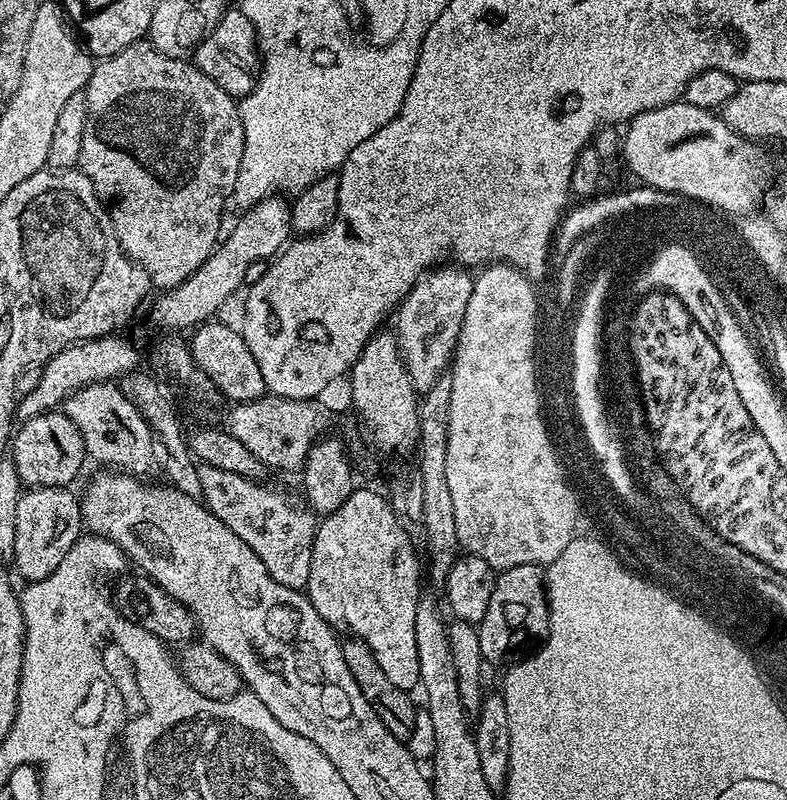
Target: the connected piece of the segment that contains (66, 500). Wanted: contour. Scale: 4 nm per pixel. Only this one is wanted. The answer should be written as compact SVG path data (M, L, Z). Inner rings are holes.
M28 488L21 491L18 502L18 523L14 525L14 550L10 560L25 577L25 581L41 580L58 566L62 558L70 554L74 542L82 535L82 517L80 514L81 497L67 488Z

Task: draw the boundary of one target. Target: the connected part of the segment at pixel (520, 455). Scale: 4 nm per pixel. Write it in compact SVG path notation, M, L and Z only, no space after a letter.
M489 264L483 269L484 272L472 281L472 293L470 303L466 306L466 318L462 318L462 330L456 340L456 354L450 365L450 408L449 408L449 434L446 446L446 479L450 486L451 497L454 500L455 529L457 530L457 542L465 553L477 556L495 570L513 568L514 566L526 566L538 564L547 566L553 564L570 546L570 542L577 535L576 524L578 517L573 513L573 500L569 495L573 485L564 477L565 465L556 455L556 448L549 436L549 428L545 424L544 417L537 416L536 392L533 385L538 379L532 374L532 327L533 317L538 312L536 306L536 292L533 281L529 280L523 272L512 268L508 264Z

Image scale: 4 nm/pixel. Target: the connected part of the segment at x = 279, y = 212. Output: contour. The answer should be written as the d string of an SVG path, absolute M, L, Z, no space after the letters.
M273 194L270 196L267 196L266 198L262 198L257 204L251 205L247 210L241 211L244 212L240 216L240 221L237 222L236 225L233 226L232 229L227 229L226 235L217 243L216 248L212 251L210 254L210 258L206 258L206 262L202 262L202 266L198 266L198 270L194 270L194 274L190 274L190 278L186 278L186 282L182 282L180 285L178 285L177 288L169 288L167 290L161 291L159 293L160 296L157 298L156 301L153 299L151 301L152 304L152 320L154 323L157 324L160 328L168 328L164 330L180 330L176 328L188 328L187 330L195 329L197 326L211 321L213 319L212 316L215 314L216 311L219 310L220 307L223 306L224 303L227 302L228 299L231 298L232 295L235 294L236 291L239 290L239 288L242 288L242 285L244 284L244 279L246 278L246 266L250 266L254 262L258 262L259 260L267 260L271 261L273 257L277 255L289 243L290 237L293 235L292 231L292 205L289 203L287 199L283 195L280 194Z

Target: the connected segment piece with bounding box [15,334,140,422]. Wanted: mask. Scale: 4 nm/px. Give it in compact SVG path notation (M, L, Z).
M113 334L110 336L99 336L93 340L82 340L80 343L71 344L66 350L51 356L42 367L42 378L39 380L38 386L34 386L34 390L30 390L30 394L19 397L16 405L15 419L23 422L43 412L59 409L68 396L74 395L86 384L115 381L125 374L135 373L138 368L136 363L140 360L140 352L130 341L123 340L122 337L123 335Z

